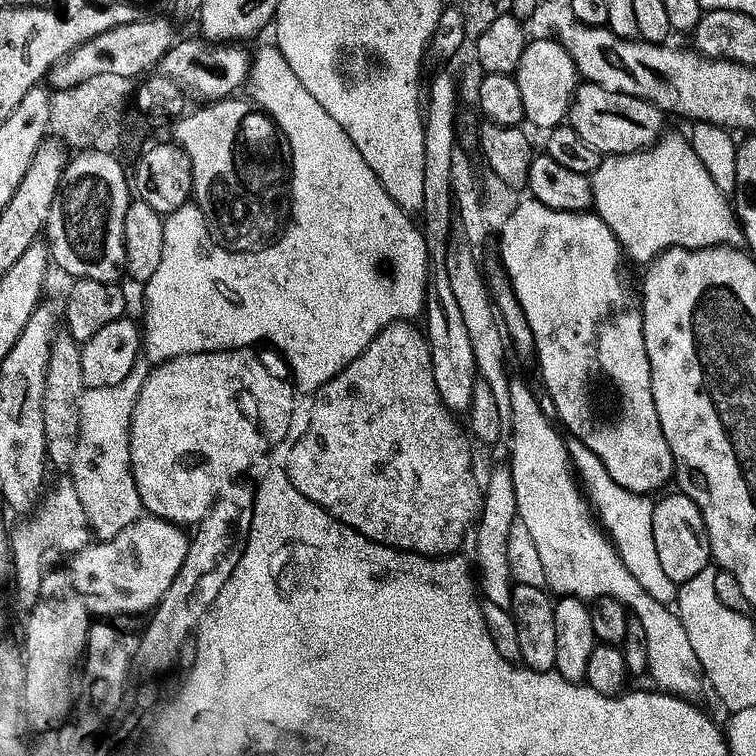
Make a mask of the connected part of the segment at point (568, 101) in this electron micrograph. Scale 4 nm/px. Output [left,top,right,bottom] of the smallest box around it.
[515,39,578,130]

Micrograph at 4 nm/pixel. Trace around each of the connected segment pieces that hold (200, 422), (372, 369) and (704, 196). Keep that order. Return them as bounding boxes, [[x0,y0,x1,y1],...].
[[132,350,296,526],[286,322,485,558],[592,135,746,266]]

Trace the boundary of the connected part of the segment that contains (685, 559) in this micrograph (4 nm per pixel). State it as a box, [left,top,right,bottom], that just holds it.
[654,495,713,586]

